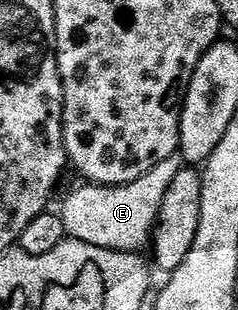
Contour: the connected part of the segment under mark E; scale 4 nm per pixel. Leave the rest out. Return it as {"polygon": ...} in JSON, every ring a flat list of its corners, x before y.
{"polygon":[[177,155,159,161,155,169,143,173,135,181,118,187,98,187,80,185,61,203,59,214,65,234,69,239,77,239,87,245,95,245,112,251,140,252,141,246,150,242,154,227,157,226,159,205,163,205,163,196,167,193,175,173,183,166]]}

